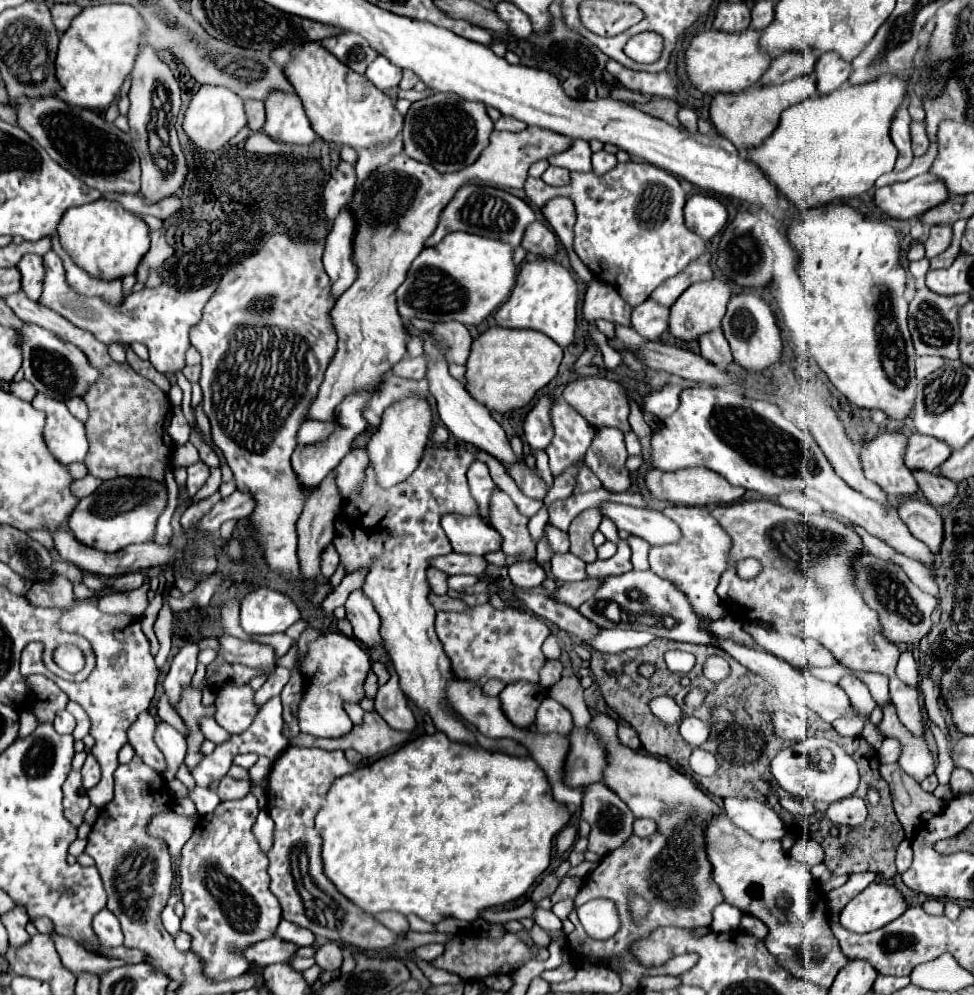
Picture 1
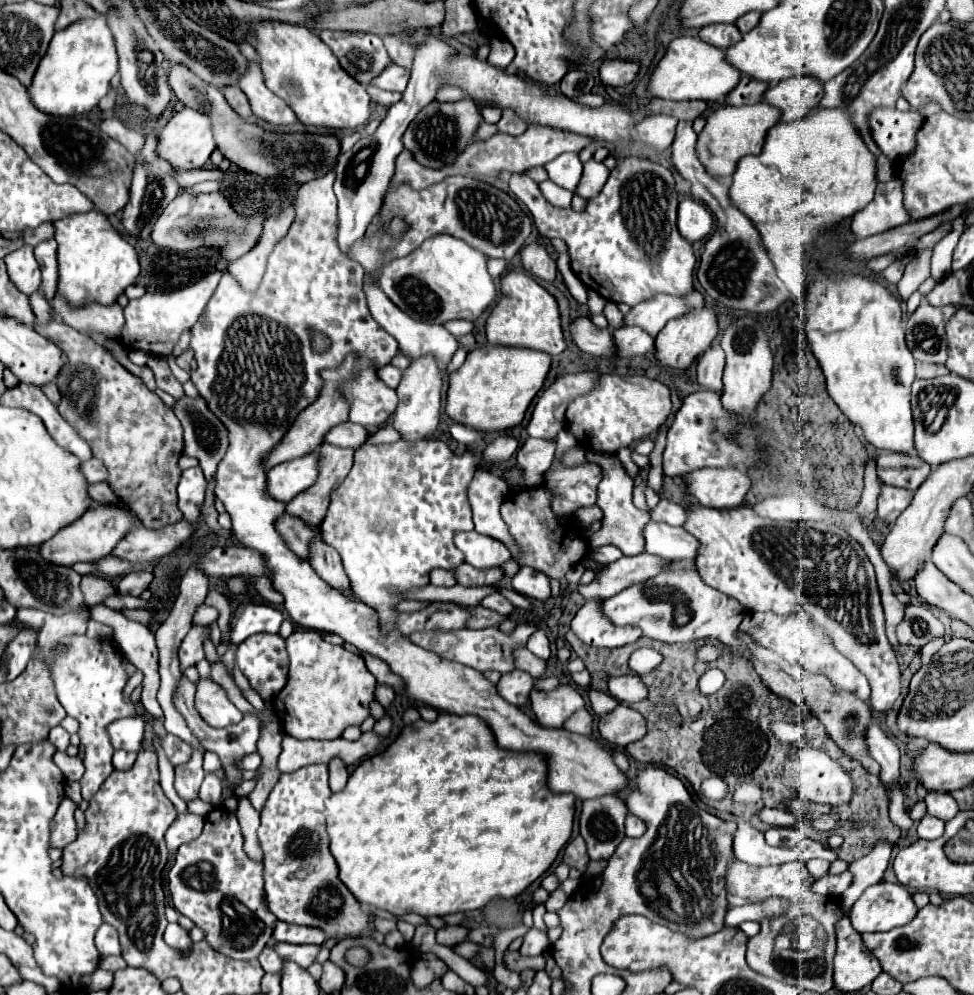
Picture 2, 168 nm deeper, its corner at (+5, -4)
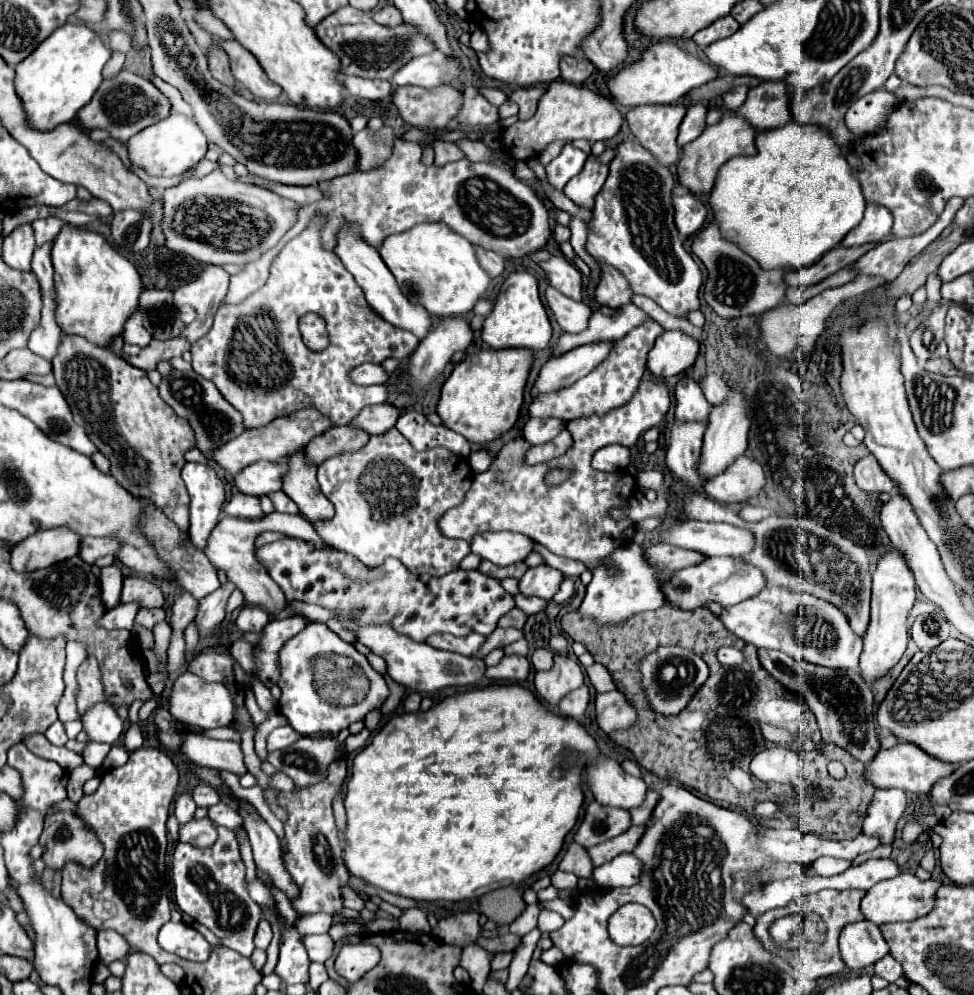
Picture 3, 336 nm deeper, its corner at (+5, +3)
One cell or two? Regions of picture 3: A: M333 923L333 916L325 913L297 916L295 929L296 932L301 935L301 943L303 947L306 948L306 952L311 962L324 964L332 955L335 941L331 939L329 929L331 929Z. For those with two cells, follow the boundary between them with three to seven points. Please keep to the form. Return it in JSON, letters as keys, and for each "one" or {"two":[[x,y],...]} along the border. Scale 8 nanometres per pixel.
{"A":{"two":[[328,933],[313,933],[301,937]]}}

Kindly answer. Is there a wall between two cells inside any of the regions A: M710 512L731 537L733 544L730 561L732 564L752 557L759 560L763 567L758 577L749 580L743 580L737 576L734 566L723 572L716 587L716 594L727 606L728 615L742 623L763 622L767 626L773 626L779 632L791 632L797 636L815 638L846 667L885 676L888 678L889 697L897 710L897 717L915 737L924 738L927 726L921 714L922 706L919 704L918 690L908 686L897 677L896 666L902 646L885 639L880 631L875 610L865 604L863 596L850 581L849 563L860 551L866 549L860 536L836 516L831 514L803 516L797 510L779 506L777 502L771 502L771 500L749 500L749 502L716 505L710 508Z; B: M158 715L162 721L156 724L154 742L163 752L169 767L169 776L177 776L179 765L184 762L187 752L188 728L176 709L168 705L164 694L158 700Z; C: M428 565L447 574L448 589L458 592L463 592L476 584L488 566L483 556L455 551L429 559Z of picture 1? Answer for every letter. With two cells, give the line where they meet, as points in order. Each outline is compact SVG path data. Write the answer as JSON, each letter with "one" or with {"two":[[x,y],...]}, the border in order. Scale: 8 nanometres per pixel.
{"A":"one","B":{"two":[[162,721],[167,721],[173,725],[185,737]]},"C":{"two":[[448,575],[473,574],[478,577]]}}

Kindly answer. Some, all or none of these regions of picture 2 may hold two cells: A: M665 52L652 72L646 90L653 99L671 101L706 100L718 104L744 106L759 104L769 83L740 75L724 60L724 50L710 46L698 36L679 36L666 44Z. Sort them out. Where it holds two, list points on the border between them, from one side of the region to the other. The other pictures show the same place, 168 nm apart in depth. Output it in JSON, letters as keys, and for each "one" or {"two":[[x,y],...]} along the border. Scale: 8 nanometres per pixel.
{"A":{"two":[[741,75],[735,86],[725,96],[725,102]]}}

